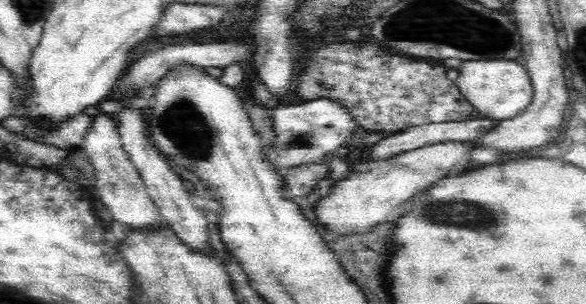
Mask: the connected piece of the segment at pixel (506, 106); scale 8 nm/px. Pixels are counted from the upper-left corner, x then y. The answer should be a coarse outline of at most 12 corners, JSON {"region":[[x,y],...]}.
{"region":[[503,58],[467,61],[456,87],[491,120],[532,103],[527,68]]}

